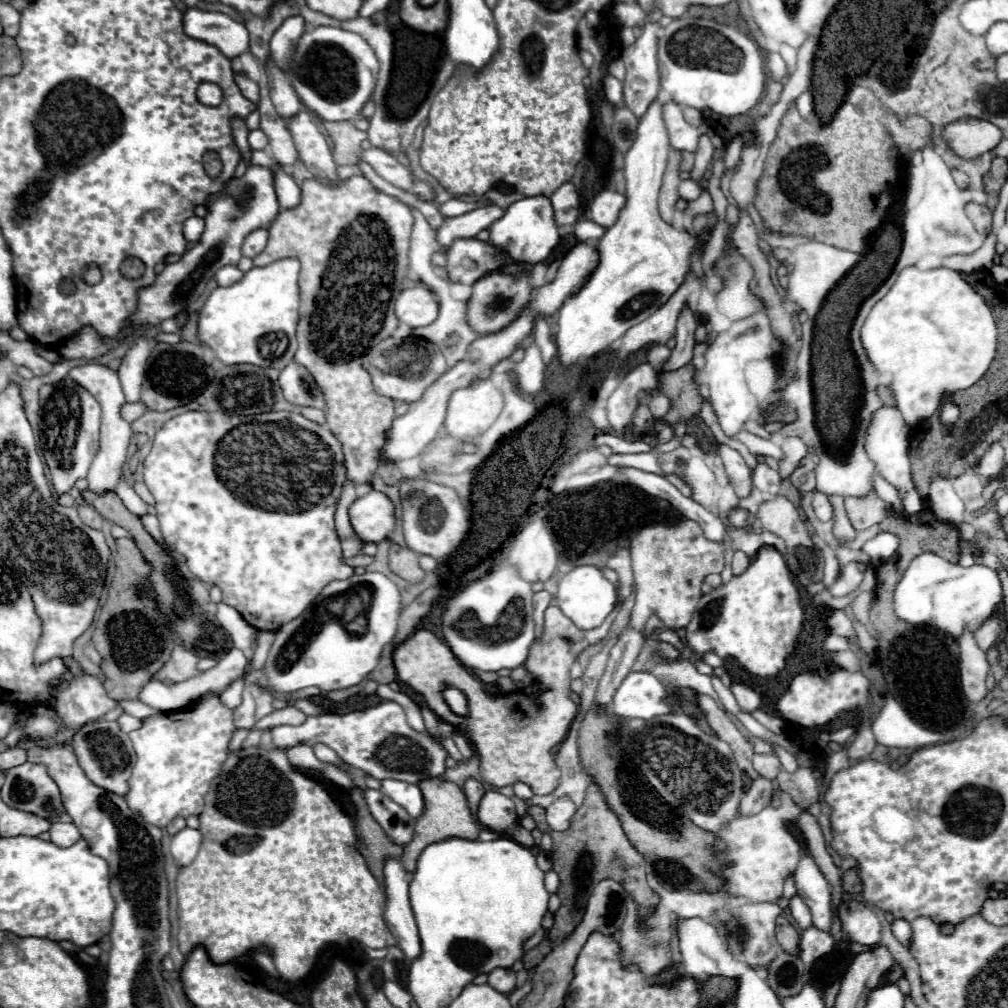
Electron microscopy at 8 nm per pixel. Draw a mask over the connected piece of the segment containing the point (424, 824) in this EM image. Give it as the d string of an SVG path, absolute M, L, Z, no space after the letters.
M427 778L427 780L421 780L419 782L419 788L423 792L425 810L415 820L413 840L403 846L403 854L401 854L401 862L403 862L403 866L405 866L405 870L409 874L413 872L415 862L417 862L417 856L421 854L421 848L425 848L425 844L433 844L437 840L453 838L453 836L467 838L467 840L475 840L479 836L479 830L481 830L481 824L469 812L467 798L465 798L463 790L455 782L449 782L445 778Z

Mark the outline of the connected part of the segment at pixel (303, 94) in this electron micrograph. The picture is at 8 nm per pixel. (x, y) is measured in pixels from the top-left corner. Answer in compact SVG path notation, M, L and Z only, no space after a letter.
M317 26L313 32L305 32L295 48L295 54L291 58L289 74L291 74L291 84L299 96L299 100L305 104L309 112L319 116L321 120L327 122L339 122L339 120L353 120L365 102L369 100L375 82L377 82L377 72L379 64L375 58L373 48L367 44L367 40L361 34L347 32L343 28L331 28L331 26Z

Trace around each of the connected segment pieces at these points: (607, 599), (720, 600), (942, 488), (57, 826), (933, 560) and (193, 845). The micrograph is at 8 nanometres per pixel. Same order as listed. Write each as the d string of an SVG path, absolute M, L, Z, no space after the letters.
M577 566L569 574L565 574L559 582L559 590L555 594L557 606L573 620L573 624L581 630L591 630L601 626L605 616L613 610L617 596L615 586L595 568L595 566Z
M763 546L743 574L733 576L729 582L701 596L695 614L685 628L685 644L697 658L701 658L707 652L715 652L719 658L735 658L743 668L747 668L755 676L769 678L785 668L785 660L793 652L797 636L803 628L803 618L805 616L799 602L799 592L791 580L791 572L783 556L775 548Z
M935 478L929 490L931 510L941 522L961 524L965 522L965 506L963 500L955 494L949 478Z
M53 822L49 828L49 834L51 834L51 842L55 846L73 846L81 838L77 826L65 824L65 822Z
M921 552L911 560L893 594L895 614L901 620L907 620L911 624L929 624L955 638L961 636L963 628L973 628L975 632L1001 602L1003 590L995 570L981 564L963 568L959 564L947 562L933 552Z
M183 828L181 832L177 832L171 840L171 854L173 854L173 862L183 868L189 866L201 846L201 832L193 830L193 828Z

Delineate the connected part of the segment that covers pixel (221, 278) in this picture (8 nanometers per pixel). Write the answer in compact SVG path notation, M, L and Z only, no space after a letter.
M225 266L215 274L215 280L219 286L229 286L229 284L235 284L237 280L241 280L241 276L243 276L243 272L237 266Z

